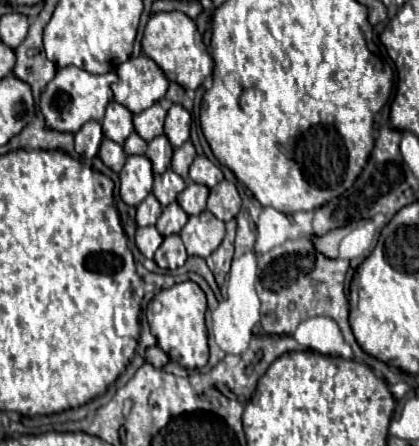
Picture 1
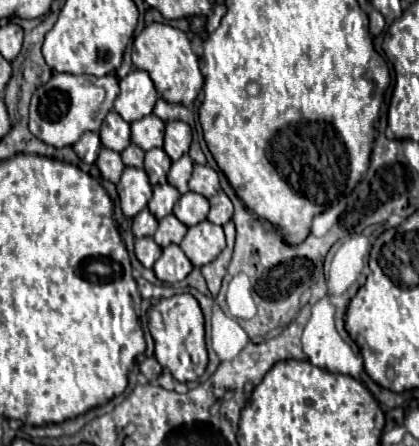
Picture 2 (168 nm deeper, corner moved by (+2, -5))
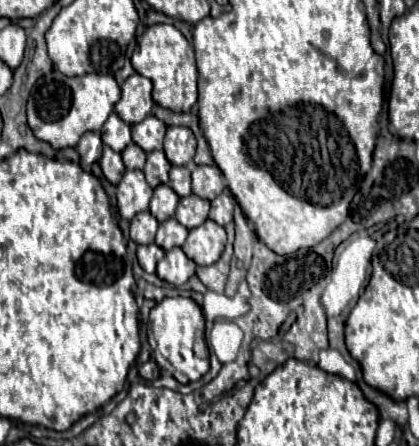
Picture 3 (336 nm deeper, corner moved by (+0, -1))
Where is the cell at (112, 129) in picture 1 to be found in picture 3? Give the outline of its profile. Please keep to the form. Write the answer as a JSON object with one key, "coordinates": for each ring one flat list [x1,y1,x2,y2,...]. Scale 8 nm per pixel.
{"coordinates":[[113,112,101,128,101,138,103,144,111,146,117,152,123,152,125,146,131,142,131,126]]}

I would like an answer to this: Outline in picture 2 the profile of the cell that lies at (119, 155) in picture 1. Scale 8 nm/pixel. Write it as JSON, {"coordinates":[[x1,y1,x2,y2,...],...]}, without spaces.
{"coordinates":[[103,148,103,150,101,150,101,154,99,154,99,158,97,158,97,166,99,166,99,170,101,170,101,176,103,176,105,180,113,182,113,184,119,182,121,172,123,172,123,168,125,168,123,162,121,162,119,152,113,152,113,150,109,150,109,148]]}

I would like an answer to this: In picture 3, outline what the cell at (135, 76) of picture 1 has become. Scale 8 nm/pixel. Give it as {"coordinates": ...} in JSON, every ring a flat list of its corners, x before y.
{"coordinates":[[133,74,121,84,121,98,115,104,115,112,129,124,141,122,145,116,149,116,153,108,153,98,151,98,151,80]]}

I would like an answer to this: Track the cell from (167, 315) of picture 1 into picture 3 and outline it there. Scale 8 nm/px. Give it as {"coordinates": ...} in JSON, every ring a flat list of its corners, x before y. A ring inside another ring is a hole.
{"coordinates":[[183,296,161,300,159,304,155,304,155,308,149,314,147,338,153,348,153,360,159,364,159,368,169,370,173,374,173,378,179,380,181,384,198,381,209,370,209,360,207,359,209,353,204,335,201,333,195,338,199,324,205,324,201,306,195,300,183,298],[193,338,195,338,194,347],[193,351,196,356,201,358,196,357]]}

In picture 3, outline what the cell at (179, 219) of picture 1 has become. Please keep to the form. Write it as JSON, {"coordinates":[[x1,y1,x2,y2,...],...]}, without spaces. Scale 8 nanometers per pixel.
{"coordinates":[[169,218,159,224,155,244,161,246,163,250,171,250,173,246,183,246,187,234,189,234,189,230,185,226,181,226,175,218]]}

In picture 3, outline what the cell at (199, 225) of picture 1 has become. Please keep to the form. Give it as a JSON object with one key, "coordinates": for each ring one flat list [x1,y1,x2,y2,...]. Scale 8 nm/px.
{"coordinates":[[205,220,201,226,189,230,189,236,181,248,197,266,209,266,219,260,225,242,225,228,215,224,213,220]]}

